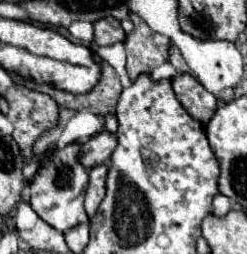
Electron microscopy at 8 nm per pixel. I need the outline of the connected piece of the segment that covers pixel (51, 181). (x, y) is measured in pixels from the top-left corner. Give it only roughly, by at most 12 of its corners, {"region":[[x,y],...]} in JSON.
{"region":[[81,145],[49,149],[29,181],[35,213],[65,233],[85,223]]}

